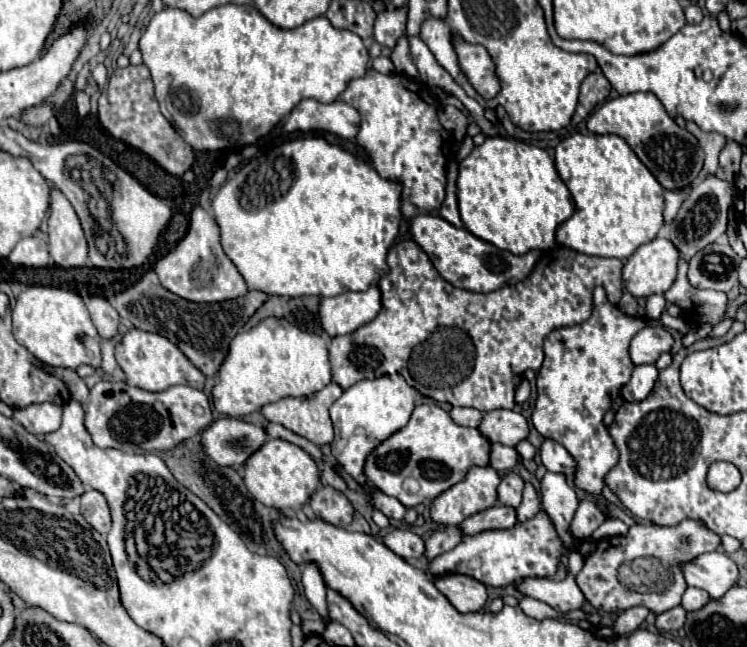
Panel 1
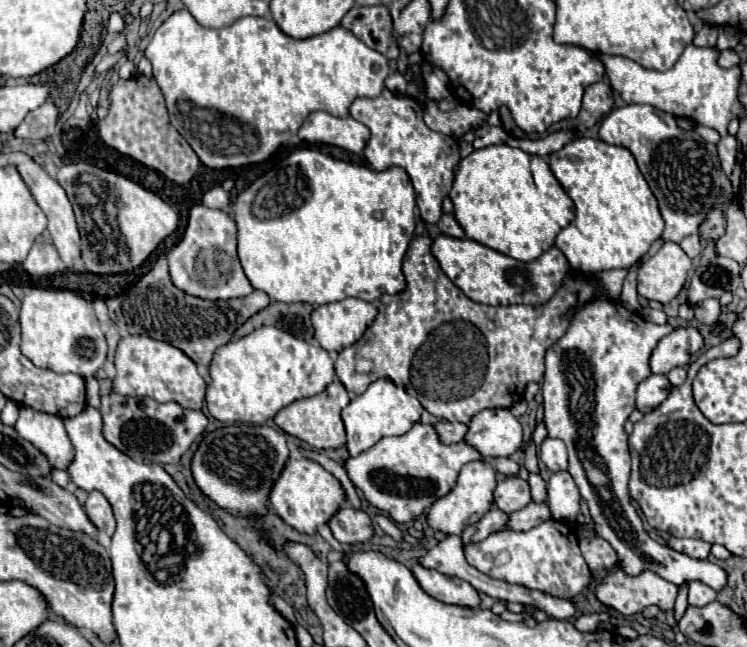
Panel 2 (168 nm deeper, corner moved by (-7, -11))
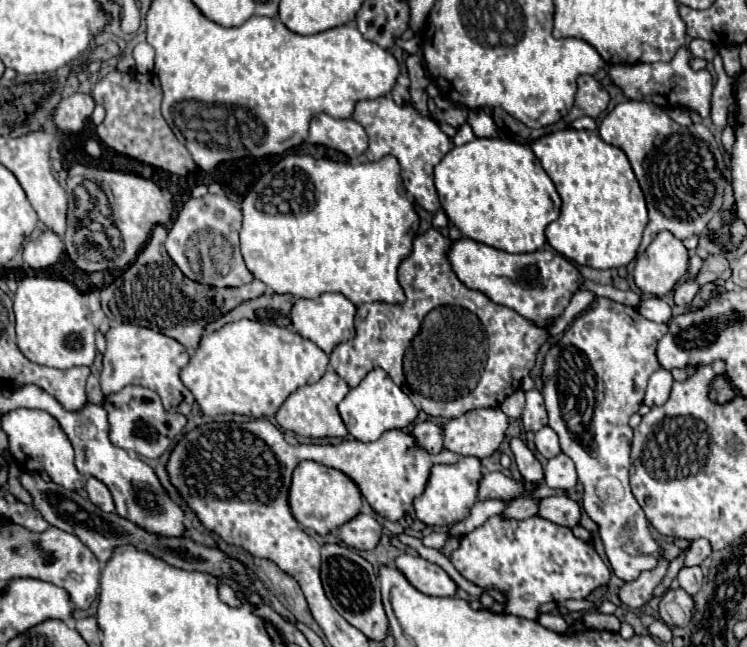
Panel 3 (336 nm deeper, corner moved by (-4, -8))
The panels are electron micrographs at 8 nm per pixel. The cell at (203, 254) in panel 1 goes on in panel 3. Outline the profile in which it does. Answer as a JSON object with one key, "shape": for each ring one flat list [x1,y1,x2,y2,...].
{"shape":[[206,194,202,198,190,198,168,232,166,250,190,280,218,288,242,286,252,282,254,276,246,268,244,258,240,254,240,226,242,210,224,194]]}

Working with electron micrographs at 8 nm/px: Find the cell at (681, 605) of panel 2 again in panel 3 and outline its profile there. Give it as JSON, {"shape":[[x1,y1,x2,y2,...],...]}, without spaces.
{"shape":[[698,538,698,540,692,540,690,542,690,548,688,548,688,554,686,554,686,560,684,564,686,566,694,566,694,564,700,564,706,556,712,554,712,548,708,544,708,540,704,538]]}

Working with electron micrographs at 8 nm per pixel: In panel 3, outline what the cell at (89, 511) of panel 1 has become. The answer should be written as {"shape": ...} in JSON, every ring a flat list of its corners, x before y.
{"shape":[[88,478,86,490,88,490,88,498,90,498,96,506,100,506,104,512,114,512,114,500,112,500,112,494,110,494,110,490,106,488,104,482,100,482,98,478]]}

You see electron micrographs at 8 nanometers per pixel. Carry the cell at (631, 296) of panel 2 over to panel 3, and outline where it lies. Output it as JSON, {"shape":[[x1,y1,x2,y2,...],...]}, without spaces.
{"shape":[[636,100,618,104,612,112,606,114,598,130,600,130,600,138,606,144,618,146,628,156,632,170,636,174,636,180,644,192,646,206,648,206,648,226,644,230,642,248,646,248,646,244,650,244,652,238,662,230,672,232,680,240,690,236,702,236,708,222,718,214,724,200,724,190,728,184,728,180,724,180,724,168,726,168,724,156,712,132,704,124,680,126,666,114,662,106,636,102]]}

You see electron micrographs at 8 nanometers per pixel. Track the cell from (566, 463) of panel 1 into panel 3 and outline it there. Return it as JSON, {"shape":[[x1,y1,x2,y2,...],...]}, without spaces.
{"shape":[[544,426,544,428,540,428,536,432,534,442,536,442,536,450,546,458,554,458,554,456,558,456,562,452,556,432,552,432,552,428,548,428,548,426]]}

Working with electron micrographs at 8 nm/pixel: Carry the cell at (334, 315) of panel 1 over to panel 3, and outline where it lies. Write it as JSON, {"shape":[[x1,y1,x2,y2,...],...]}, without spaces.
{"shape":[[322,294,316,300,296,300,290,312,292,328,302,336,312,340,326,354,334,350,334,346,350,340,354,336,354,314,356,306,342,294]]}

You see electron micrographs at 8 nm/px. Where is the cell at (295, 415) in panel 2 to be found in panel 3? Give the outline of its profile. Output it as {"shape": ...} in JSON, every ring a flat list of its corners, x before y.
{"shape":[[328,370,316,384,300,386,294,390,276,412,276,422,288,432,308,438,346,438,348,430,338,414,338,402,348,394,348,390,348,384,336,376,336,372]]}

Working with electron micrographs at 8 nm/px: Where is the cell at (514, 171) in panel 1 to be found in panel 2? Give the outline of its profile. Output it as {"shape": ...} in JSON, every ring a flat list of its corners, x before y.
{"shape":[[491,145,461,159,449,197,469,239,523,263,549,251,557,233,575,219,575,205,549,165,509,145]]}

